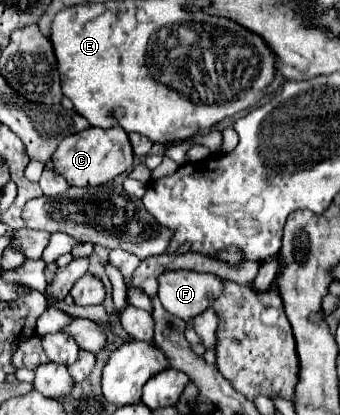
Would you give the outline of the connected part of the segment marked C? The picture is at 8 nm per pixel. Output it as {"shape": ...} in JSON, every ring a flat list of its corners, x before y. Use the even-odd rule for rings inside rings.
{"shape":[[87,128,75,136,63,138,53,154,53,170,61,174,71,186,101,186,115,180,133,166,133,150,123,128]]}

